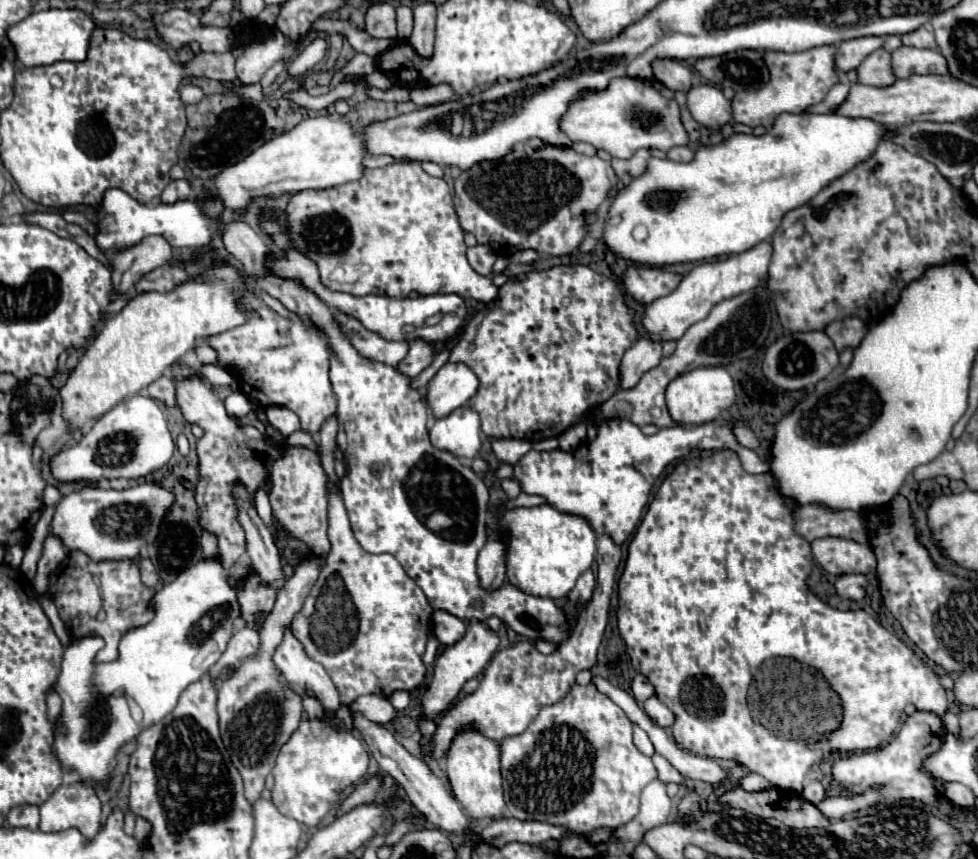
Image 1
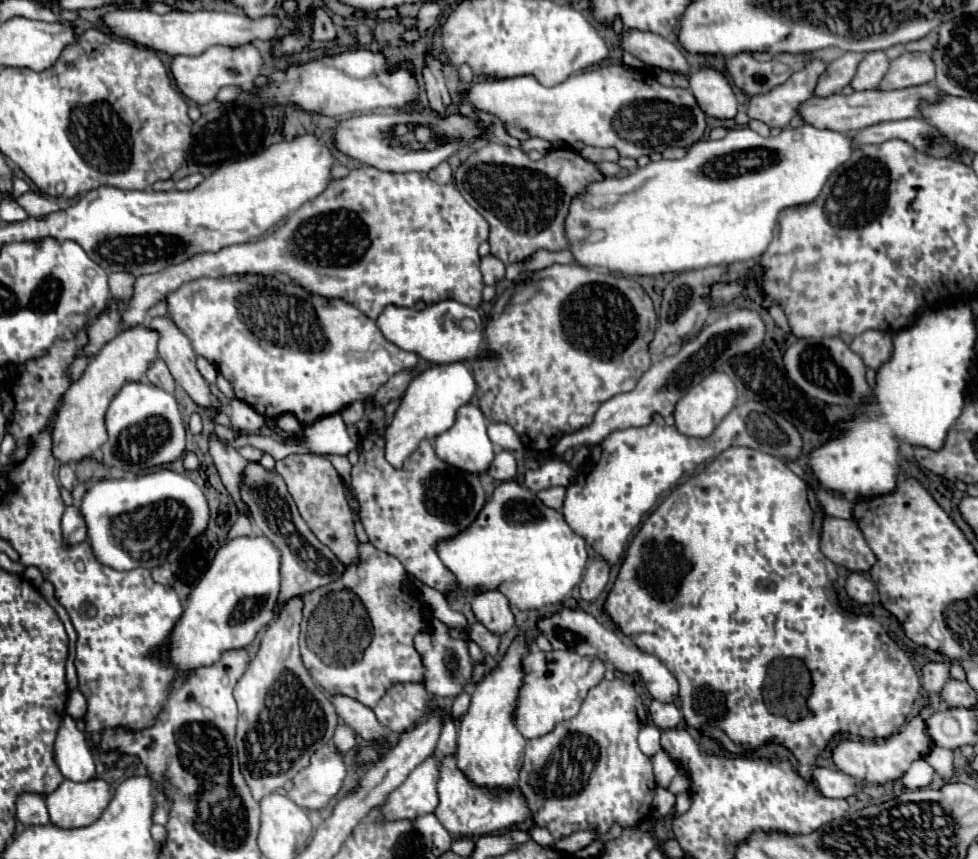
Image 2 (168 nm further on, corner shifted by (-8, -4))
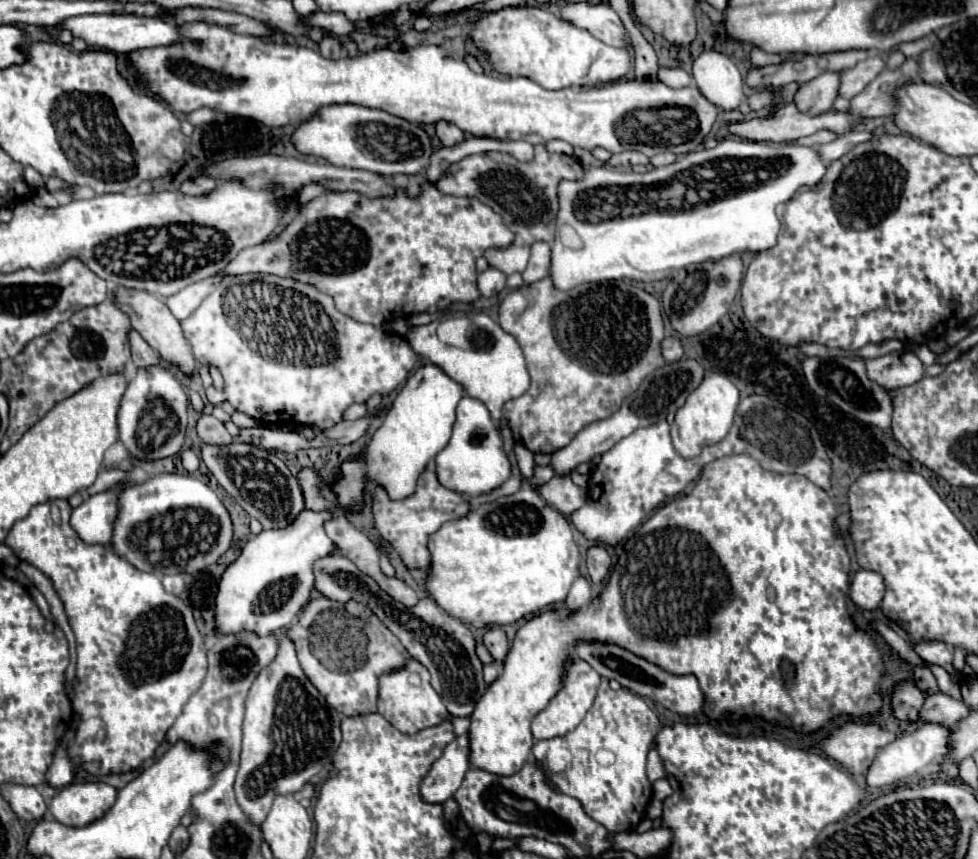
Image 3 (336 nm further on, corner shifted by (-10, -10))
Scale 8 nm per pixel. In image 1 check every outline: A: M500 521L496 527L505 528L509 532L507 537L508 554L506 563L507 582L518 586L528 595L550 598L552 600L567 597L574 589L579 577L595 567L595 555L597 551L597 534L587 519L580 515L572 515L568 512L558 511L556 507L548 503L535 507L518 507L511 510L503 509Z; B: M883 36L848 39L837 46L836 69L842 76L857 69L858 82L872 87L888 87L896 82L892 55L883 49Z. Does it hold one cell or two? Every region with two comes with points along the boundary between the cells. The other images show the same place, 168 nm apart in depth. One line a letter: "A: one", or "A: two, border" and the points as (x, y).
A: one
B: two, border (882, 48), (876, 48), (857, 68)

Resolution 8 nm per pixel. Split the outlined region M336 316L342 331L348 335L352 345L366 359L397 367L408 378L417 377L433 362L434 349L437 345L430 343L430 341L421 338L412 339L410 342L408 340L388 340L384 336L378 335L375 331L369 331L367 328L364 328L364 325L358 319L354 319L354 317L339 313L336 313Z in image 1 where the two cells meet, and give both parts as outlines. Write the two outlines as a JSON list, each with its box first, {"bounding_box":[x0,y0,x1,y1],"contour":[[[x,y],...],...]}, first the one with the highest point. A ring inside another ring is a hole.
[{"bounding_box":[336,313,408,368],"contour":[[[336,313],[336,316],[342,331],[348,335],[352,345],[366,359],[398,368],[408,354],[408,340],[388,340],[375,331],[364,328],[364,325],[354,317],[339,313]]]},{"bounding_box":[397,338,437,378],"contour":[[[421,338],[409,342],[409,351],[397,369],[408,378],[417,377],[432,363],[437,345]]]}]

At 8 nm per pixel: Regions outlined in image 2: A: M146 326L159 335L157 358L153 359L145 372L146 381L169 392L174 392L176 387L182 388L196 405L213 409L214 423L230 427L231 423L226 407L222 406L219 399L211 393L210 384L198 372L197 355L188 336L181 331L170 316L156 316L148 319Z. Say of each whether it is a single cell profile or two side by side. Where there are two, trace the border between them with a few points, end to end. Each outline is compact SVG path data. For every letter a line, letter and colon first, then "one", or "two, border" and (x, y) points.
A: two, border (157, 356), (165, 363), (177, 386)

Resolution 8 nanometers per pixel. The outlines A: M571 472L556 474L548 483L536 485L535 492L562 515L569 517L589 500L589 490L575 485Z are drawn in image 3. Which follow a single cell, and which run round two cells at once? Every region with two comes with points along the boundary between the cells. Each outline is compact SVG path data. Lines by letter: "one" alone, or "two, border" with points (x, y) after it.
A: one

